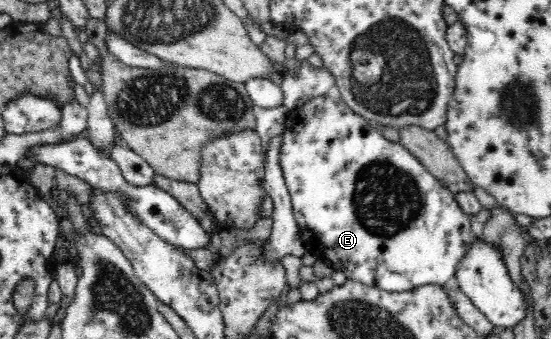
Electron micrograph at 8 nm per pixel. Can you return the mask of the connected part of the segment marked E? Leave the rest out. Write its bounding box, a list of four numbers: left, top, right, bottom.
[280,94,476,292]

